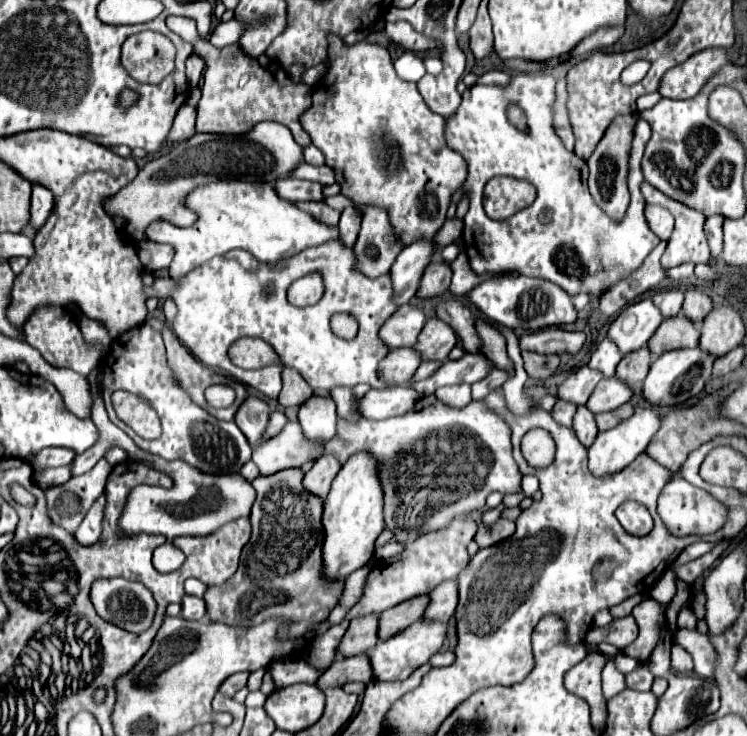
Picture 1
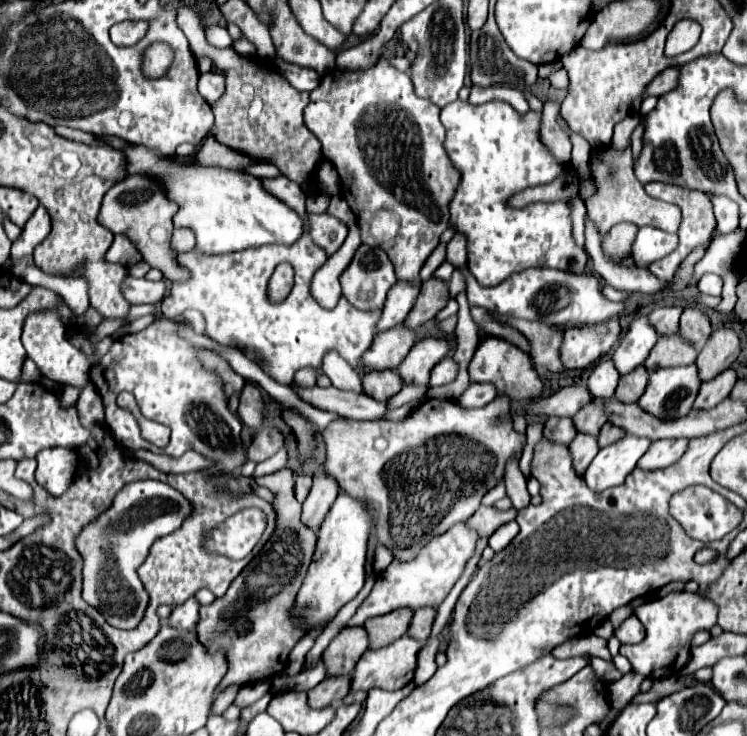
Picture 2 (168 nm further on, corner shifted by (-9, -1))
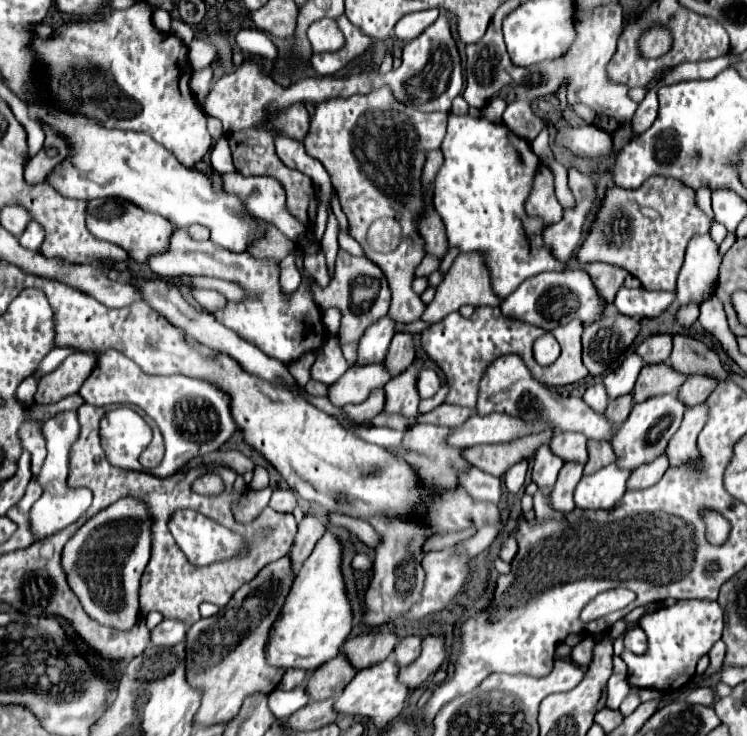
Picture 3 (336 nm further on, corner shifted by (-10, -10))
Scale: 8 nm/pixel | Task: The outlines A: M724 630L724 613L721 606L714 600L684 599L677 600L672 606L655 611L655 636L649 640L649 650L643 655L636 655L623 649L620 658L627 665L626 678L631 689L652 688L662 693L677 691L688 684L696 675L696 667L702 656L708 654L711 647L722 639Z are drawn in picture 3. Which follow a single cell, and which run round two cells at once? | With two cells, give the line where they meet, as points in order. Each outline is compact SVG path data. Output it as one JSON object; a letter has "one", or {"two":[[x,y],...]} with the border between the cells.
{"A":"one"}

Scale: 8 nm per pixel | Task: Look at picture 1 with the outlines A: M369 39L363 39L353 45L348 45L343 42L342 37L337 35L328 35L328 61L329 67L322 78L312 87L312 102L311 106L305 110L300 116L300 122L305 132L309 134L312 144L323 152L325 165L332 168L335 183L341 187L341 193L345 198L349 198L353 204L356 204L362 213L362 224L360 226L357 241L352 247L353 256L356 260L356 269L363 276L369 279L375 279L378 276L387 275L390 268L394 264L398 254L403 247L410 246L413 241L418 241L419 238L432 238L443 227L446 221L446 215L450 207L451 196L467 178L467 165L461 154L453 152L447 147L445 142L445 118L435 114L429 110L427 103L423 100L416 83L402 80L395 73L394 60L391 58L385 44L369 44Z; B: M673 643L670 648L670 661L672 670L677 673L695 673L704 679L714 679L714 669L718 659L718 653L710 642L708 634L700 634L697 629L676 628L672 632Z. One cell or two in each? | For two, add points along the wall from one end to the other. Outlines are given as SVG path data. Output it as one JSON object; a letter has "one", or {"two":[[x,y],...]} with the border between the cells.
{"A":{"two":[[359,208],[366,206],[382,208],[388,216],[394,237],[402,247]]},"B":{"two":[[673,642],[678,643],[691,657],[694,672]]}}

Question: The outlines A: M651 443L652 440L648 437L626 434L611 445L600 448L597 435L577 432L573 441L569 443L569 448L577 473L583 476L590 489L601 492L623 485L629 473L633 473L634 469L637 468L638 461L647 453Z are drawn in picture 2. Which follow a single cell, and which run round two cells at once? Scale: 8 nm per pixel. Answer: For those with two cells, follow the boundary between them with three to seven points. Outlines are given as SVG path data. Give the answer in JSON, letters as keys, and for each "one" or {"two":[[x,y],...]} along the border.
{"A":{"two":[[601,448],[593,457],[583,475]]}}

